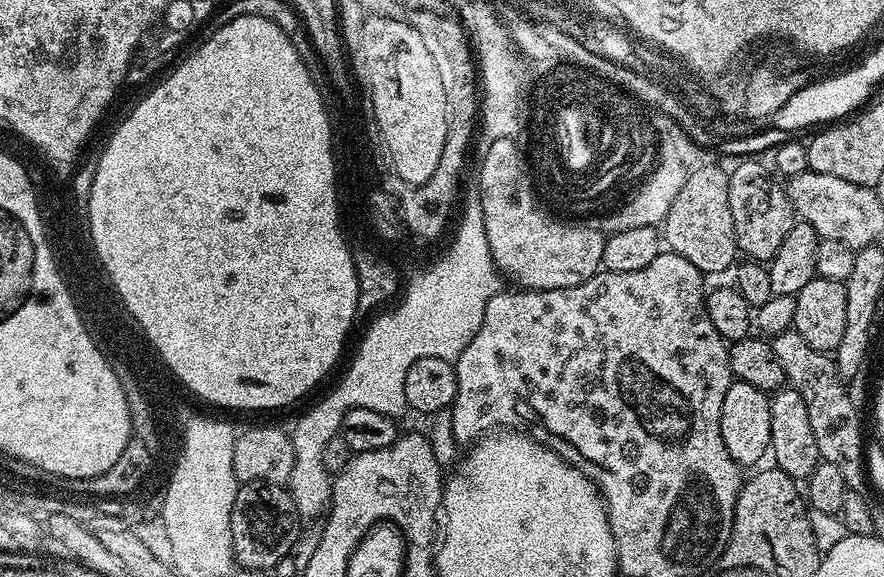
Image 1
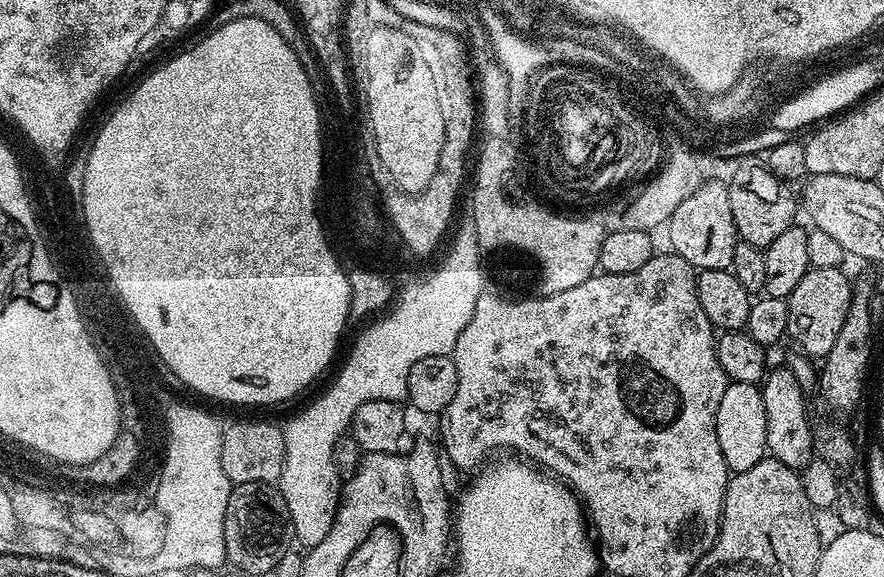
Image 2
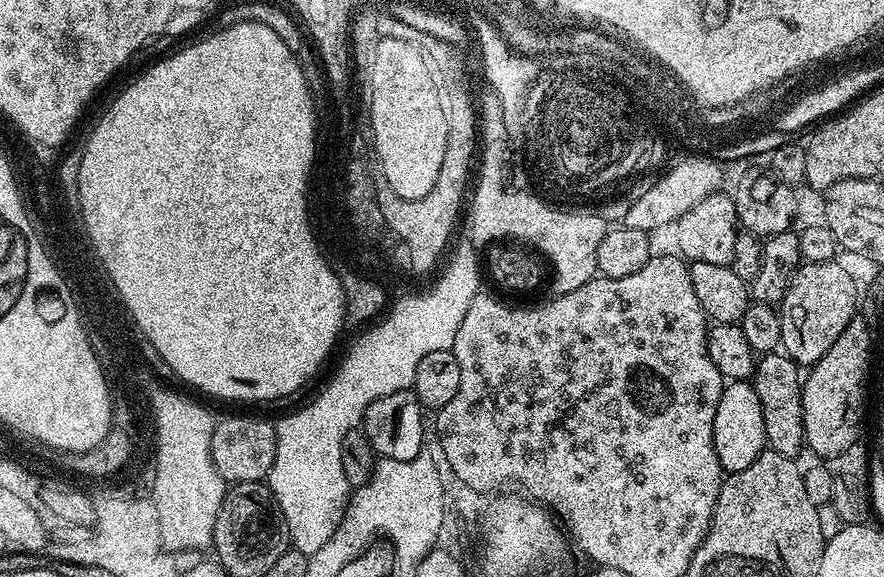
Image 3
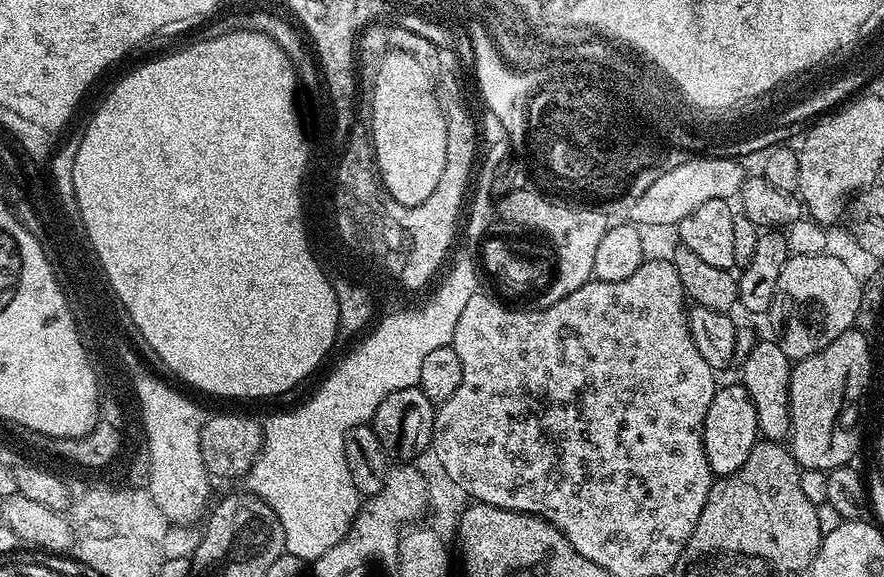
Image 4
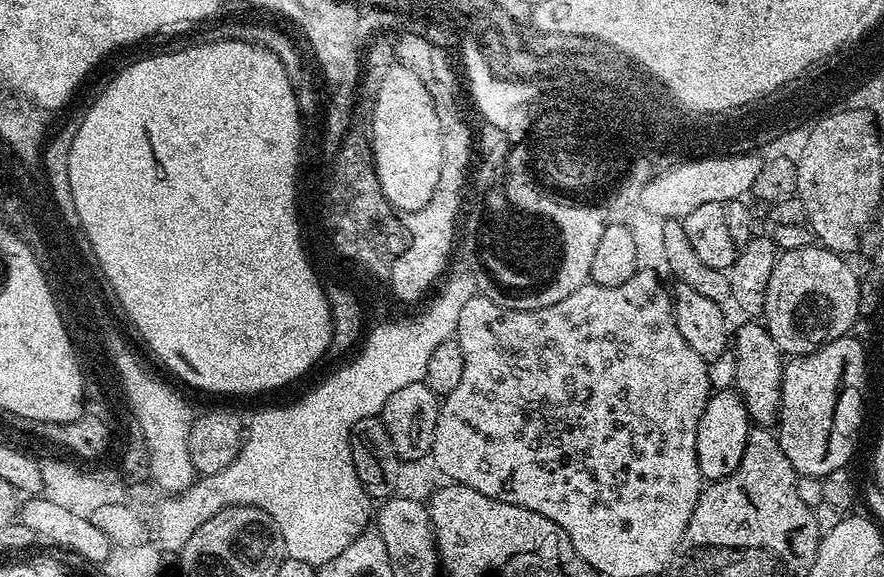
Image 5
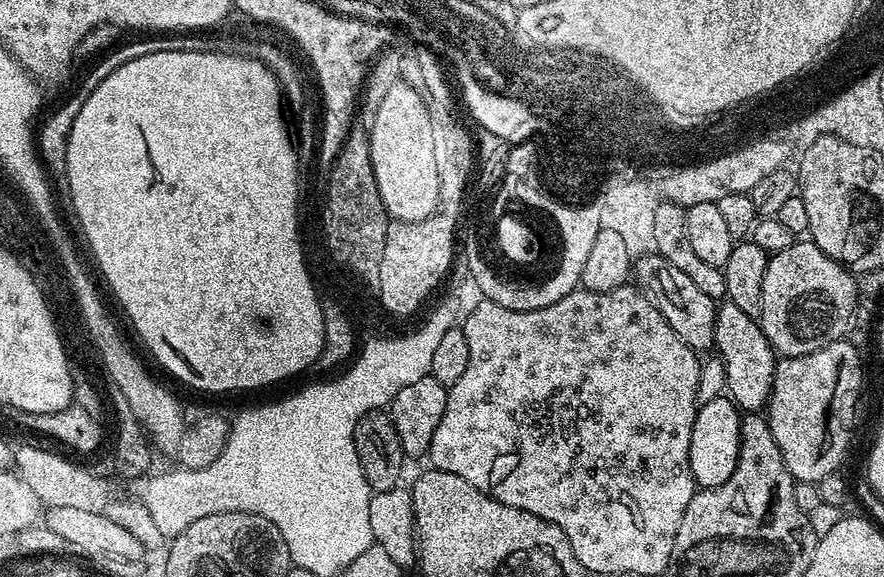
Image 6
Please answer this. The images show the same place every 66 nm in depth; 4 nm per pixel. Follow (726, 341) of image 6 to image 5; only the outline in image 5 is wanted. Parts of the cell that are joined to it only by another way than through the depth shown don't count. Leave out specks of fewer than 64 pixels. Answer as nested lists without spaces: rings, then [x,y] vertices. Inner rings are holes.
[[[744,322],[740,329],[734,332],[734,352],[736,348],[736,384],[735,391],[739,392],[748,411],[749,421],[761,428],[771,429],[780,418],[780,403],[782,402],[782,374],[786,363],[780,351],[778,342],[770,338],[767,327],[760,322]]]

